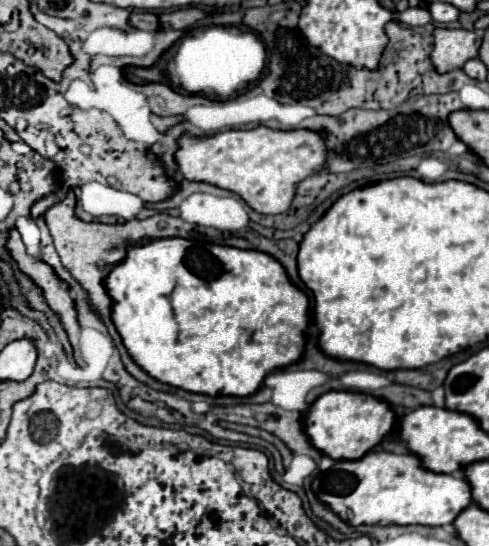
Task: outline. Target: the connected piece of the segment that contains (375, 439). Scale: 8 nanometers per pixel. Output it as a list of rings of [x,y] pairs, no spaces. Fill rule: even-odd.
[[[328,391],[310,405],[308,413],[304,413],[304,433],[308,433],[308,441],[312,441],[320,453],[332,457],[334,461],[360,459],[378,445],[382,437],[392,433],[394,419],[396,413],[390,405],[386,401],[378,401],[370,393]]]

